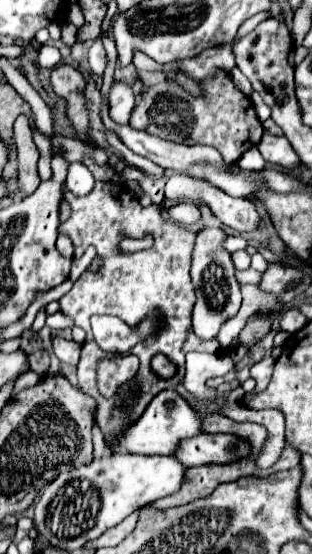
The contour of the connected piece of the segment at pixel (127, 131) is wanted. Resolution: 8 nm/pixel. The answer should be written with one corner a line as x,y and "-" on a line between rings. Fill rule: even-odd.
101,99
101,119
103,119
103,125
105,125
109,131
113,131
113,133
123,141
125,147
129,147
133,153
137,153
137,155
141,155
141,157
151,159
153,163
157,163
157,165
163,167
163,169
169,169
169,171
185,171
187,165
197,163
197,161
207,161
207,163
213,163
213,165
217,165
217,167
225,167
225,163
223,163
219,151
213,149
213,147
207,147
207,145
193,145
193,147
187,147
187,145
181,145
181,143
165,141
165,139
161,139
161,137
157,137
157,135
151,135
151,133
133,129
129,123
125,123
125,125
113,125
113,119
109,117
109,105
107,105
107,101
103,101
103,99

